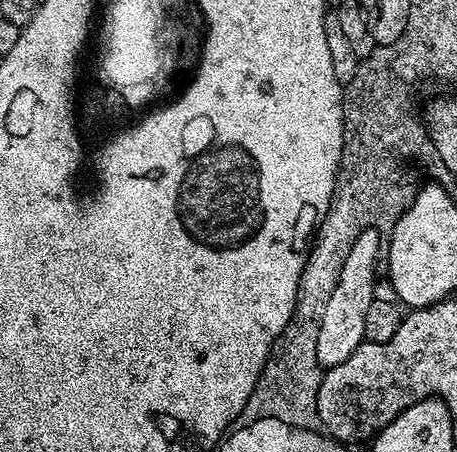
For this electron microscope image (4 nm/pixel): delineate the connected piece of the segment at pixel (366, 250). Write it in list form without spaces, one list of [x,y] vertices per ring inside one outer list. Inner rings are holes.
[[[366,229],[344,259],[336,291],[332,291],[332,299],[328,299],[328,308],[324,310],[324,323],[320,323],[320,339],[316,339],[316,359],[326,369],[344,363],[344,359],[348,359],[348,355],[352,355],[364,340],[364,318],[368,307],[376,300],[374,264],[378,261],[378,240],[380,234],[377,229]]]

